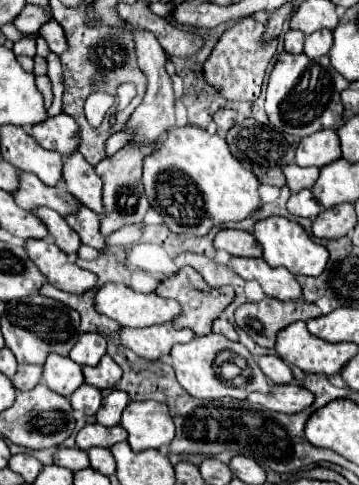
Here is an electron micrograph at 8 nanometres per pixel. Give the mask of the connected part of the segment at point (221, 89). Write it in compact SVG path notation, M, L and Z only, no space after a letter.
M239 18L231 28L223 32L215 44L211 56L203 64L203 76L209 86L213 86L225 100L231 102L255 102L263 88L263 76L267 62L275 54L277 38L263 40L265 26L253 18Z

